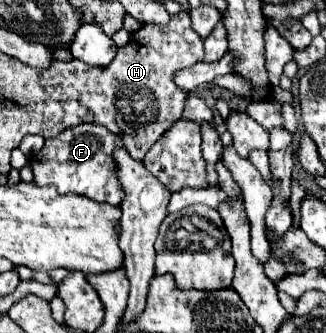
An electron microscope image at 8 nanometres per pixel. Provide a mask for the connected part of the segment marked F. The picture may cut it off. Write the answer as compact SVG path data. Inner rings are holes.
M80 123L76 127L66 127L58 137L46 139L44 147L30 157L34 183L54 185L60 193L78 193L94 201L120 205L124 189L118 183L118 163L114 159L114 151L122 147L122 137L102 125Z

